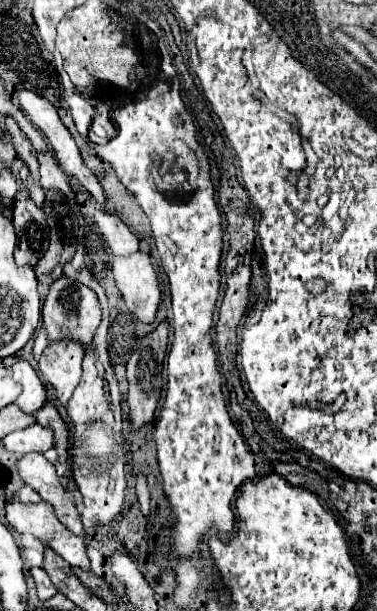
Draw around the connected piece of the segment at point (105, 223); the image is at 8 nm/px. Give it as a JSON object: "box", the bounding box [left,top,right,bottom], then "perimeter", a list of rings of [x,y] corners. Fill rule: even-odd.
{"box":[95,211,139,257],"perimeter":[[[97,211],[95,221],[97,221],[99,231],[105,237],[107,245],[111,247],[113,255],[127,257],[127,255],[139,251],[139,239],[129,231],[129,227],[117,215],[111,215],[107,211]]]}

